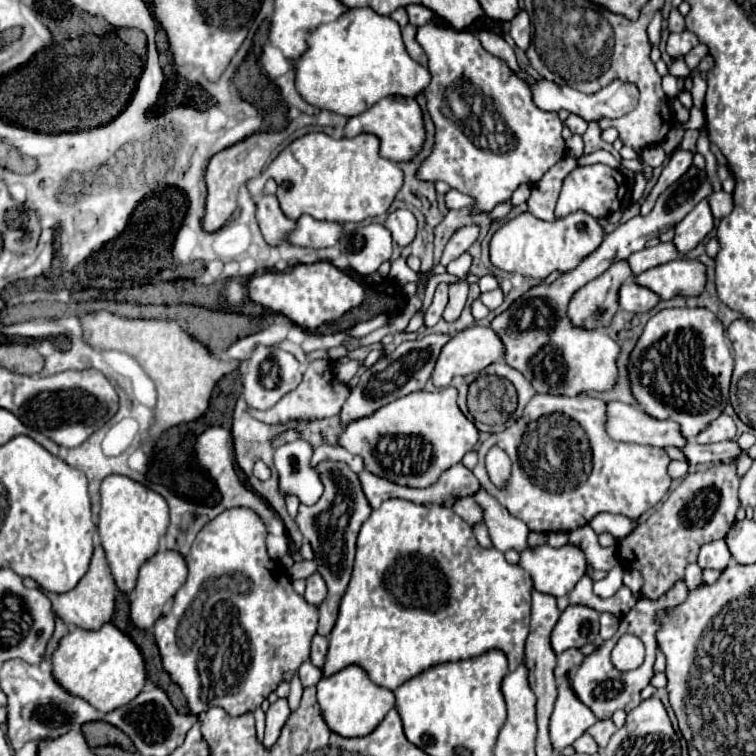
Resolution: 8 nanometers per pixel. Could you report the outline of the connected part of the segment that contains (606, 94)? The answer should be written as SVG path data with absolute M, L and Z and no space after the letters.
M544 78L536 80L530 84L530 92L532 92L532 98L534 98L534 104L544 110L544 112L558 112L558 110L568 110L572 114L578 114L582 116L586 122L592 122L592 120L598 120L602 116L606 118L618 118L618 116L624 116L628 114L636 102L638 102L638 88L634 84L626 84L626 82L612 82L610 86L602 88L600 92L596 94L582 94L570 86L558 86L554 82L548 82Z

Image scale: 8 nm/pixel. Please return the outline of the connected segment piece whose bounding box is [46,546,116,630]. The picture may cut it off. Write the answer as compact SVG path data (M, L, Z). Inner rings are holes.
M96 546L90 568L84 574L84 578L78 582L76 588L72 588L70 592L64 592L64 594L46 592L46 596L52 602L54 614L58 618L62 618L66 626L78 626L82 630L100 630L106 622L110 622L110 618L114 614L114 592L116 592L116 584L110 574L104 550L102 550L102 546Z

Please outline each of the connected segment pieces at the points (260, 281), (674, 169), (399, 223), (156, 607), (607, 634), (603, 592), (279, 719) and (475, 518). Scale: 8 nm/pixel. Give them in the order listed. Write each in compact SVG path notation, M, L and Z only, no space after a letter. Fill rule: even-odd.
M314 262L314 264L296 264L286 274L266 272L260 276L252 276L248 284L248 294L254 302L264 308L284 314L294 324L304 330L316 330L322 324L336 322L348 310L360 306L364 302L364 287L342 270L338 270L330 262Z
M676 150L672 156L670 156L670 162L664 166L654 190L650 192L650 196L646 198L646 202L642 204L642 214L648 214L654 206L654 200L658 194L662 194L672 182L676 182L682 174L686 174L686 170L692 166L692 158L694 158L694 152L688 152L688 150Z
M394 210L384 220L384 226L392 232L392 240L400 246L408 246L416 236L416 218L410 210Z
M164 550L164 552L158 552L154 554L150 560L146 560L140 568L140 574L138 574L138 582L136 582L136 588L134 592L130 594L130 620L136 628L140 630L150 630L154 626L154 622L162 616L162 608L164 604L178 592L178 588L186 582L186 574L188 574L188 568L186 568L186 562L184 558L174 552L174 550Z
M600 614L600 636L602 640L608 640L618 630L618 618L614 614Z
M616 564L608 576L600 582L594 582L593 592L601 598L609 598L618 592L618 588L622 586L622 574L624 574L624 566Z
M278 698L274 704L270 704L270 708L266 712L266 736L264 736L264 746L266 748L272 748L274 742L278 740L280 730L284 726L288 714L290 714L290 708L288 708L286 698Z
M458 498L458 502L454 502L454 506L450 506L462 520L466 520L470 526L482 522L482 508L474 502L474 498Z

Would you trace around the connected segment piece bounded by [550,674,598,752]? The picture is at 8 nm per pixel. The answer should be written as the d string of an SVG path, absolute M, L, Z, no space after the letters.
M570 674L558 684L558 698L554 704L554 712L550 718L550 740L556 752L570 746L576 738L580 738L598 718L594 712L578 700L570 686Z

